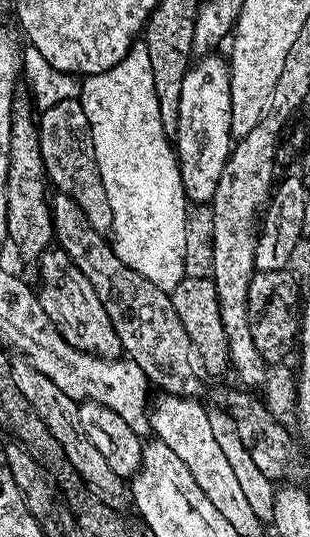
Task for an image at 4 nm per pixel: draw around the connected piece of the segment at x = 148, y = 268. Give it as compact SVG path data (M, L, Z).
M141 40L131 44L131 50L116 66L100 74L89 74L80 80L78 75L55 70L35 46L23 52L25 80L31 86L30 95L36 109L45 111L61 100L79 98L85 108L85 116L91 125L93 152L105 192L109 196L109 208L113 208L114 222L110 233L115 234L113 245L118 257L134 272L157 284L168 292L177 288L188 273L187 270L187 206L189 199L183 190L179 171L179 159L172 139L161 124L161 112L157 104L157 92L153 92L153 68L149 64L147 45Z

